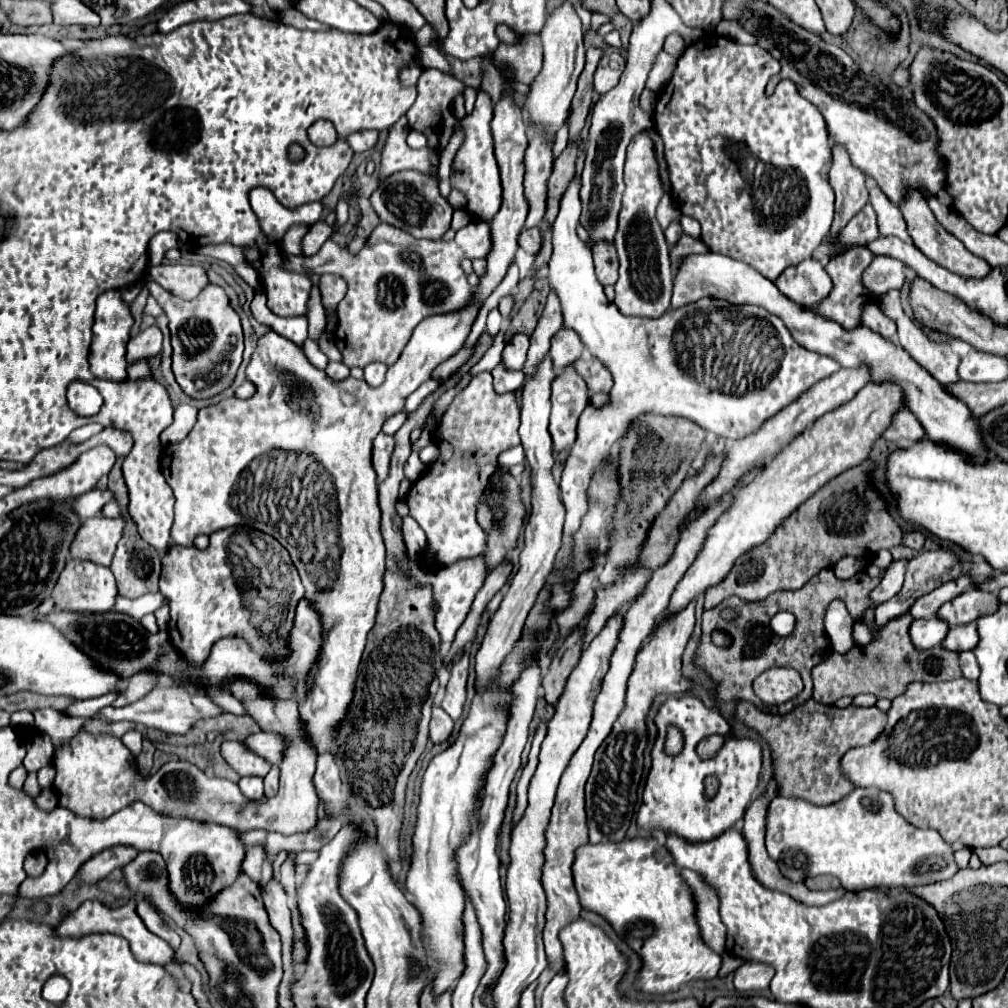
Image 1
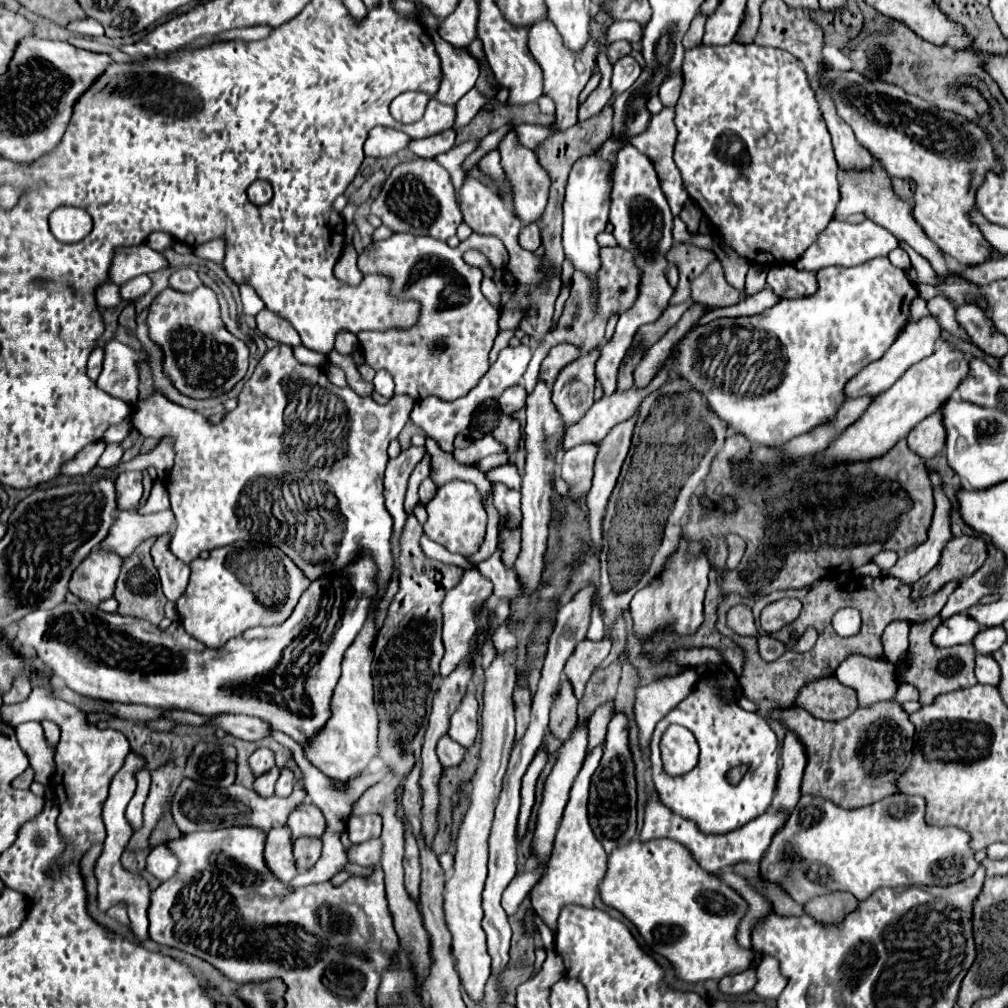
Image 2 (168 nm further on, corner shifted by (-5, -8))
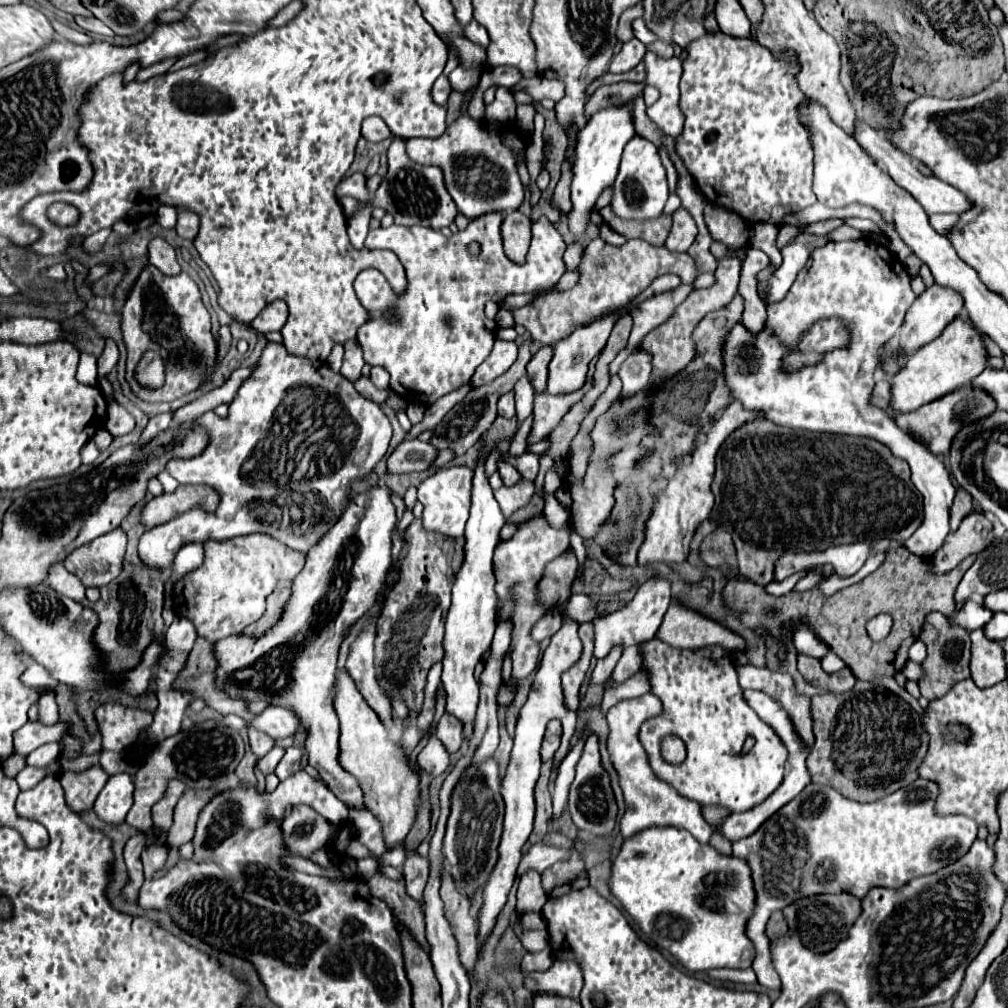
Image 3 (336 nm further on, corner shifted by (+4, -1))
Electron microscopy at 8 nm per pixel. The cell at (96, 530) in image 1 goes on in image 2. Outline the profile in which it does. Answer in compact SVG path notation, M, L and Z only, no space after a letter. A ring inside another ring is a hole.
M170 509L150 515L138 515L136 511L120 511L114 517L108 537L100 543L102 551L112 551L126 559L144 539L158 537L170 531L174 525L174 513Z

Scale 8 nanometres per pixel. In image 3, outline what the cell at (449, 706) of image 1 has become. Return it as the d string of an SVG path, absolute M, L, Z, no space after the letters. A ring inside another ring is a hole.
M443 714L439 724L437 724L437 732L435 736L443 742L445 750L449 750L449 754L457 754L461 750L463 744L463 726L457 718L451 718L449 714Z

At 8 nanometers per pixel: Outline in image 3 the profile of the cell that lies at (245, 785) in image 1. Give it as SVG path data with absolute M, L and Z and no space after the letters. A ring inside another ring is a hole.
M275 746L269 754L265 754L259 760L259 768L263 770L263 774L271 774L275 770L275 766L279 764L279 760L283 758L283 754L285 754L285 748L281 748L281 746Z

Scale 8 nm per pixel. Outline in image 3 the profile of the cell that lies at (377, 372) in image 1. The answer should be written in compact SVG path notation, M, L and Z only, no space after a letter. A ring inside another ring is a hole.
M373 366L371 368L371 382L377 386L377 388L387 388L389 386L389 374L383 366Z

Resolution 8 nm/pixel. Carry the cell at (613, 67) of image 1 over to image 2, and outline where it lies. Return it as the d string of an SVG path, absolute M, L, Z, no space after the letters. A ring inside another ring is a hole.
M620 57L614 65L612 65L612 91L614 93L622 93L626 91L640 75L640 65L630 57Z

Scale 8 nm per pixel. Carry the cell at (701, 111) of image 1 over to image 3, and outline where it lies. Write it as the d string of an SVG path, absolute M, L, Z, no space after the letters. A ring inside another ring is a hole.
M719 32L715 36L705 34L703 38L699 38L687 46L687 58L683 60L683 78L681 78L681 110L685 114L685 128L683 128L683 134L677 136L677 154L683 158L687 170L693 174L703 196L709 202L719 204L719 206L739 214L745 222L751 222L751 224L753 222L771 222L775 226L781 226L781 222L787 214L793 214L801 208L817 202L817 198L811 190L811 184L813 184L813 148L809 142L809 130L799 122L799 112L797 112L799 102L803 104L803 98L805 98L805 94L799 90L799 84L795 80L797 72L799 72L799 64L795 62L793 56L789 56L789 52L777 60L771 56L771 52L765 46L759 46L751 38L735 38L735 36L727 36L727 34Z

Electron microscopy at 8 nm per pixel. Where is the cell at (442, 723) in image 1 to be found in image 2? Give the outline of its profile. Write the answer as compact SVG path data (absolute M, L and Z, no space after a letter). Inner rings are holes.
M444 735L440 741L438 741L438 747L436 747L436 753L438 753L438 759L442 763L442 767L454 767L458 765L462 759L464 759L464 747L456 741L452 741L452 737Z

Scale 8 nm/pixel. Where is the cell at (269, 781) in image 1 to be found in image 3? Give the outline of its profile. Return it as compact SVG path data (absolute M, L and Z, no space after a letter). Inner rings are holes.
M287 748L283 760L281 760L279 766L275 768L275 774L279 776L279 780L285 780L285 778L289 778L291 774L303 770L303 766L301 766L303 756L305 756L305 752L303 752L301 748Z

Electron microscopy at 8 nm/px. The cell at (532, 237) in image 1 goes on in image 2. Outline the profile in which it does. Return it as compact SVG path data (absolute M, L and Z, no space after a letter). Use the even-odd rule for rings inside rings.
M530 223L528 227L522 229L520 233L520 245L528 251L536 251L540 245L542 245L542 239L540 239L540 229L536 223Z

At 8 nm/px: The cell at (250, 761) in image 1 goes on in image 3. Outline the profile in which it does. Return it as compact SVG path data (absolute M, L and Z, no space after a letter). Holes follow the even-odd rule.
M249 730L249 744L253 754L257 758L263 758L275 746L275 740L269 734L263 734L261 730Z

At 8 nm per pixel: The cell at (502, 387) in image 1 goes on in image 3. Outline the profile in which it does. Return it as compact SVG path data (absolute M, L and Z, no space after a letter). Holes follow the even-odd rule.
M507 392L499 398L499 416L505 416L505 418L513 418L515 416L515 398L513 398L513 392Z

